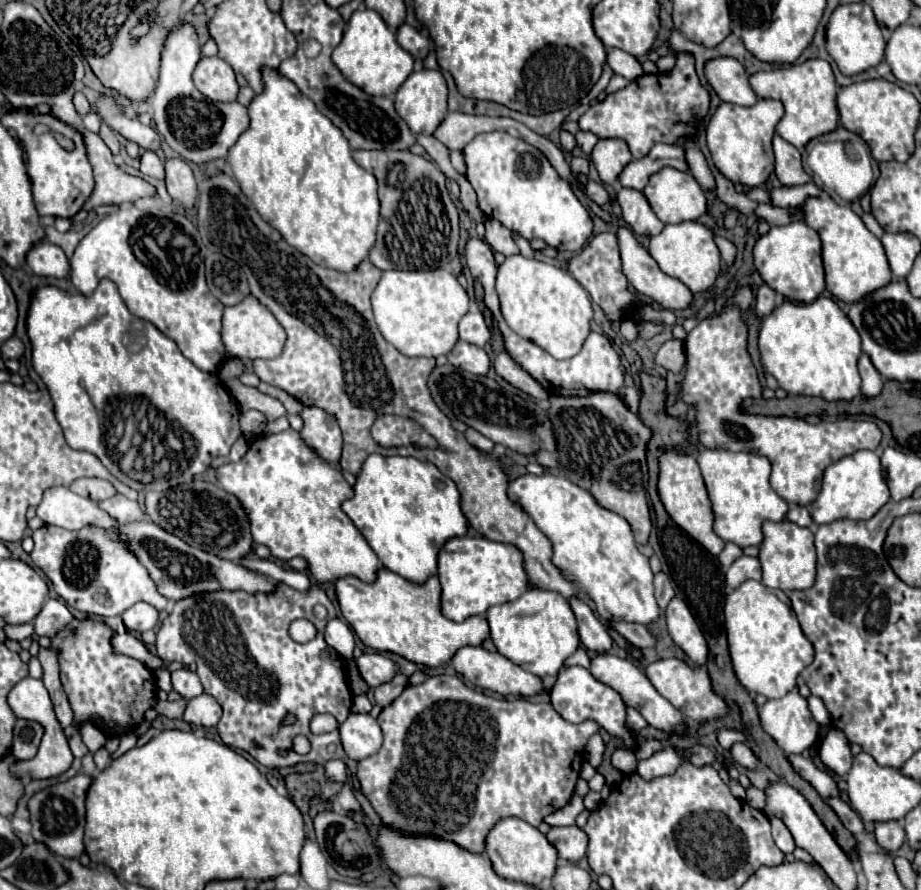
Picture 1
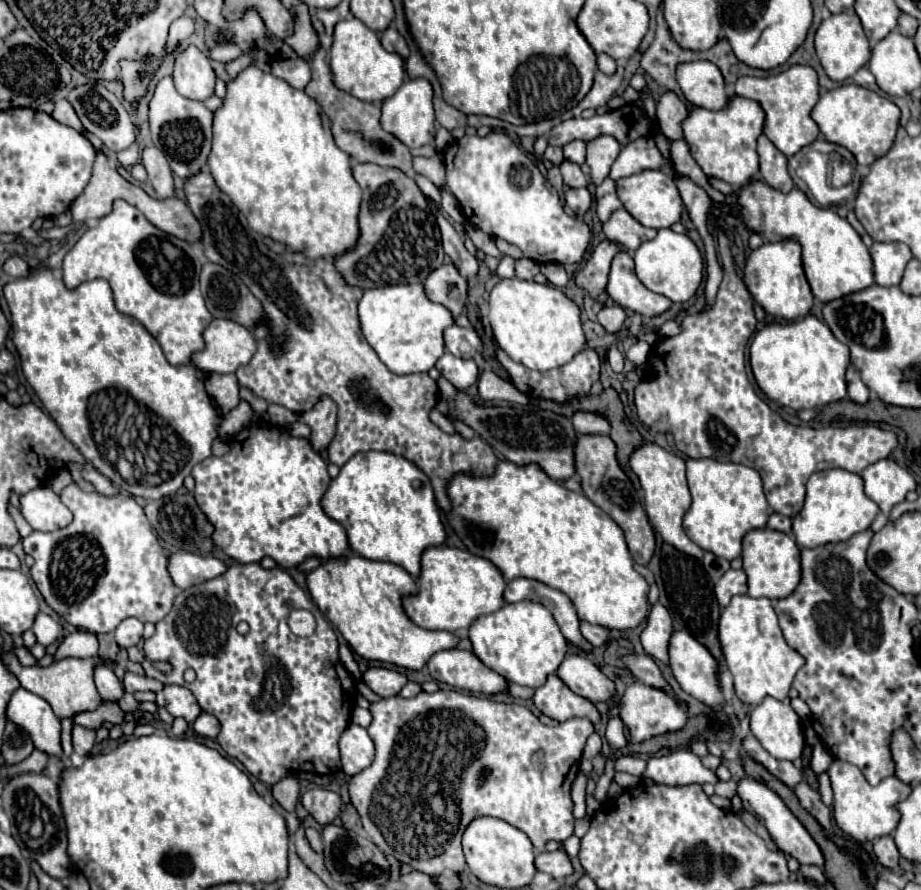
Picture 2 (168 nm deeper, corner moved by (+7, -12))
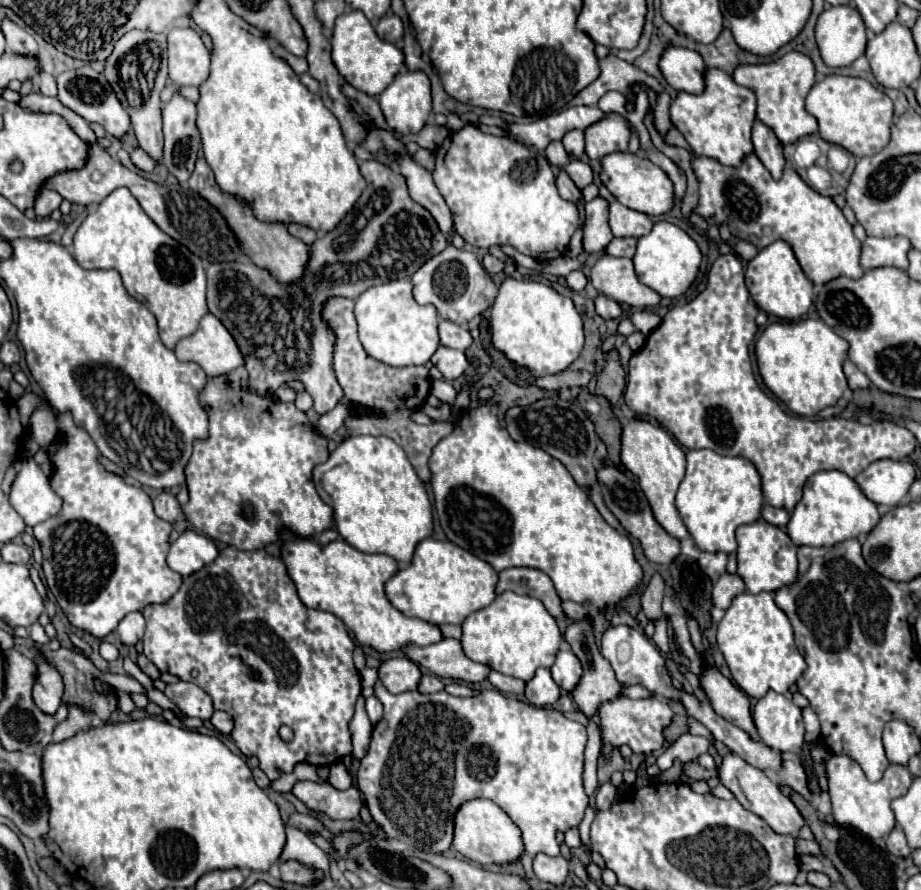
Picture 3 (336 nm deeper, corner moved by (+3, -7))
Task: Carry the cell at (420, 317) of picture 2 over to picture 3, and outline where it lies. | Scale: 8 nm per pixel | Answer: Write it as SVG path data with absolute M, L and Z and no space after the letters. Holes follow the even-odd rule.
M392 280L364 290L354 308L358 322L358 336L368 356L388 366L426 364L440 346L438 340L438 314L432 304L420 306L412 296L410 280Z

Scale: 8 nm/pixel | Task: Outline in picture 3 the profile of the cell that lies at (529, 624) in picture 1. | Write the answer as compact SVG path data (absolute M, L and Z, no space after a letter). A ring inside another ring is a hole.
M502 592L490 606L472 612L462 622L460 642L470 660L486 664L490 670L506 676L530 680L536 668L550 668L550 664L554 664L554 656L562 644L562 634L556 620L546 612L546 608L542 608L540 600L516 592Z

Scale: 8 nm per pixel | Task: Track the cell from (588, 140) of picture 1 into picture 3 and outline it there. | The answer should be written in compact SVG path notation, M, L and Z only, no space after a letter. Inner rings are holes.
M570 130L562 138L562 144L564 144L568 154L574 154L576 158L580 158L584 154L584 132L582 130Z

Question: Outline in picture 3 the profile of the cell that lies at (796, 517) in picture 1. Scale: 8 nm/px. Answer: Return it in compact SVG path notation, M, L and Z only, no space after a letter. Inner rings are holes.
M764 504L764 508L762 508L762 518L764 518L766 522L778 526L778 528L784 528L784 526L788 524L788 520L790 520L790 514L788 514L786 510L782 510L782 508L774 508L774 506L770 506L770 504Z

